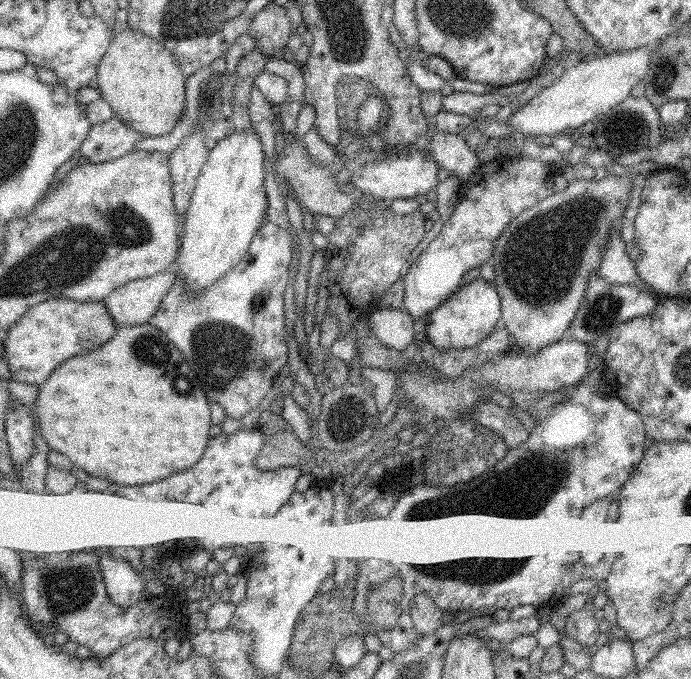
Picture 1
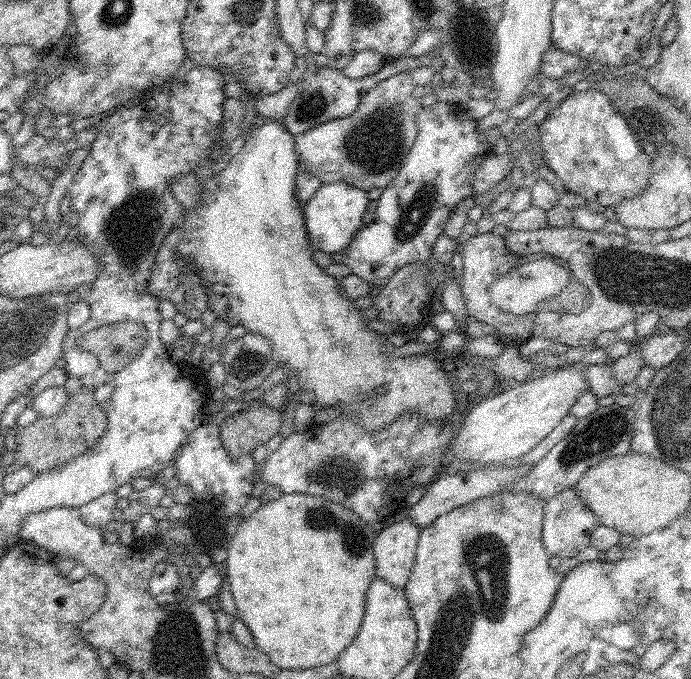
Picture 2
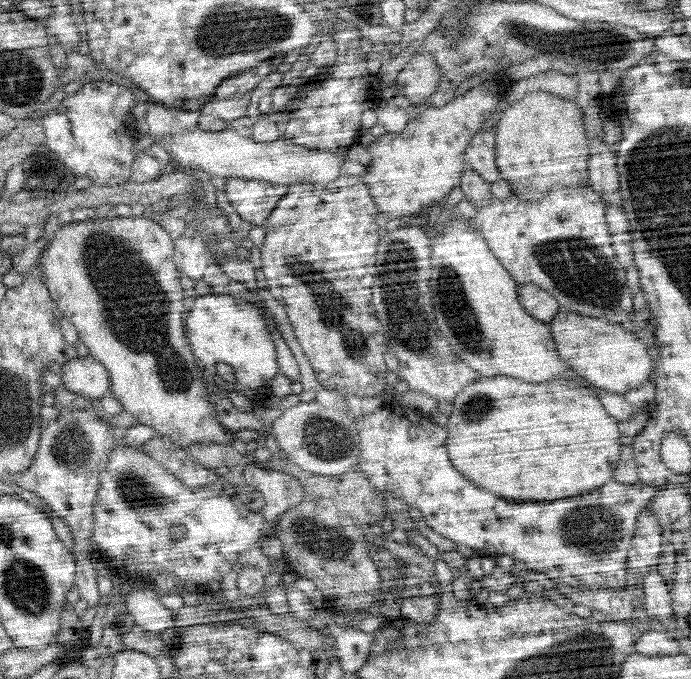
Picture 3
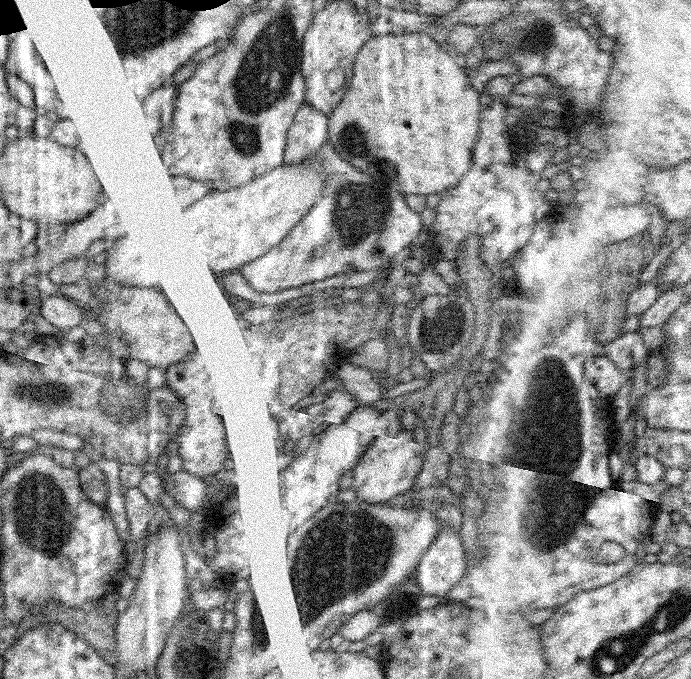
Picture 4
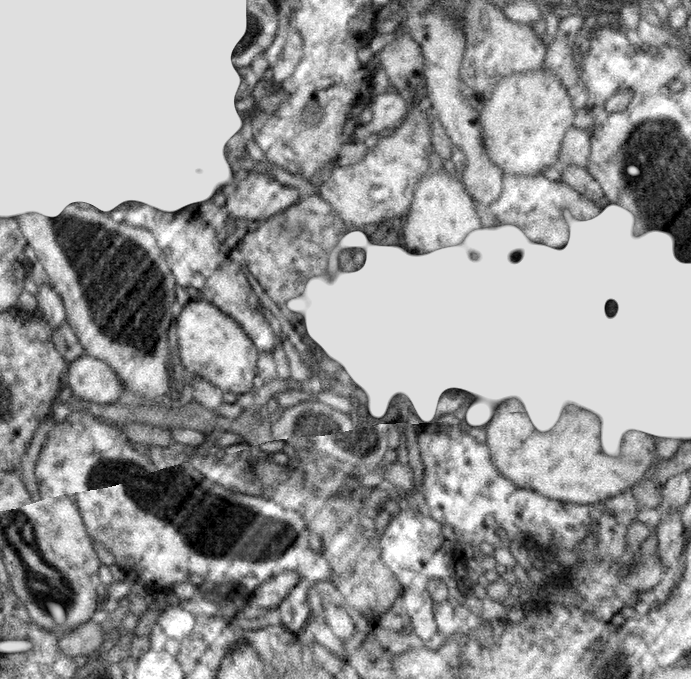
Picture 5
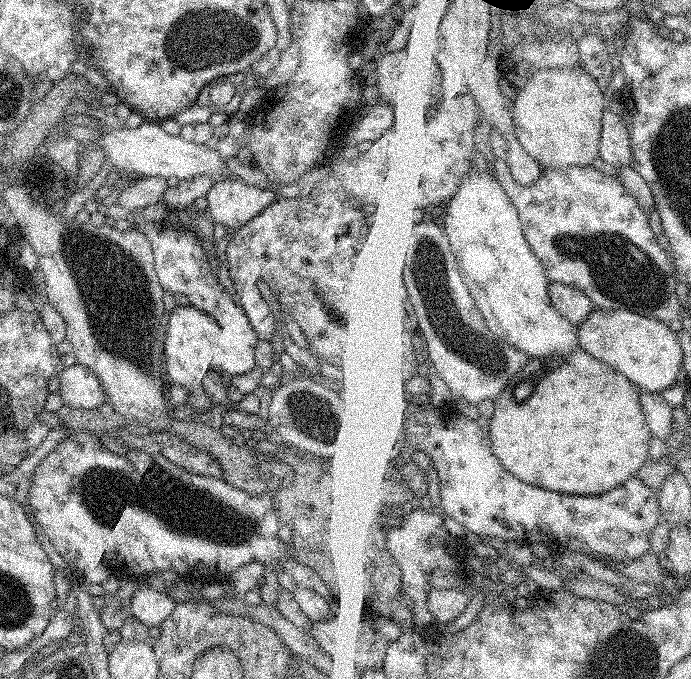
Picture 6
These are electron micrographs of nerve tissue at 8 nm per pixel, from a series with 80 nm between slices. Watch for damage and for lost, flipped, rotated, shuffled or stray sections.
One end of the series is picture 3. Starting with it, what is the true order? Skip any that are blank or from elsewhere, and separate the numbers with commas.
3, 6, 5, 4, 1, 2

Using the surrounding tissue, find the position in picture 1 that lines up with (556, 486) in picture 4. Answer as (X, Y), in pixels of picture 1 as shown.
(518, 481)

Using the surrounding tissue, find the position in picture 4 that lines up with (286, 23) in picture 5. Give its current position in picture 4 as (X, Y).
(27, 440)

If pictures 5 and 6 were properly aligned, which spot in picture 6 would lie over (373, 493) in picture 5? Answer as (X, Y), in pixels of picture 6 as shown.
(386, 486)

